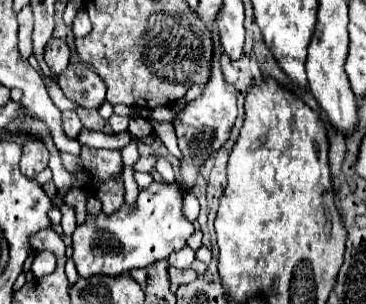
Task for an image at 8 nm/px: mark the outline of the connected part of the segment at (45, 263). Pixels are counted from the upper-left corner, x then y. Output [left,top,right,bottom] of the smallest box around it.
[32,251,56,277]

